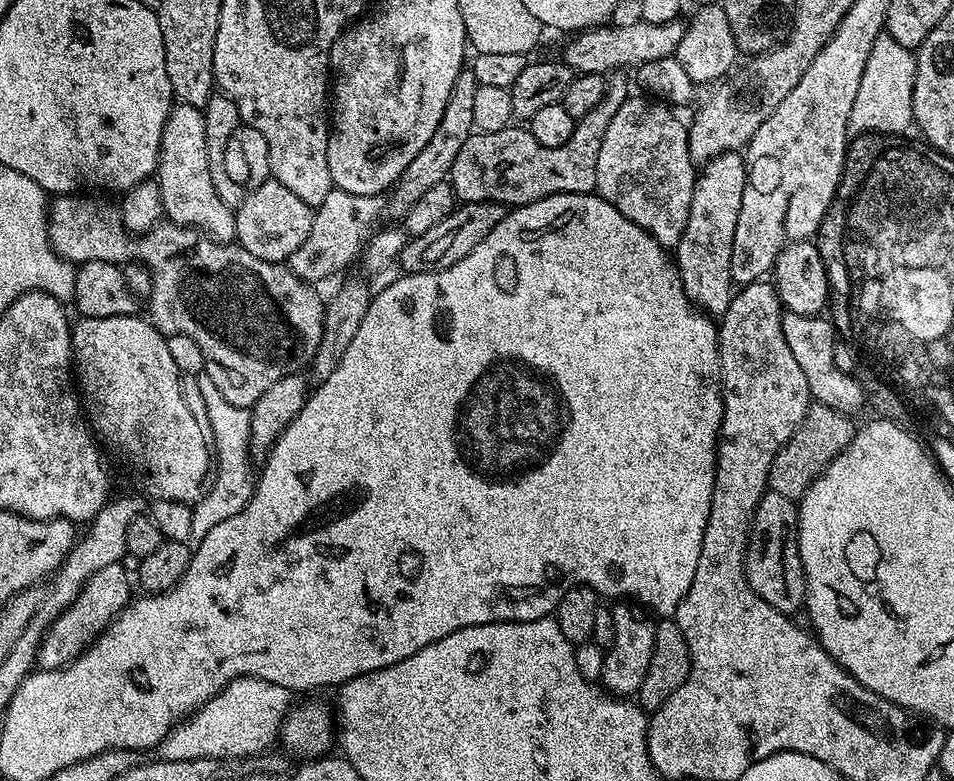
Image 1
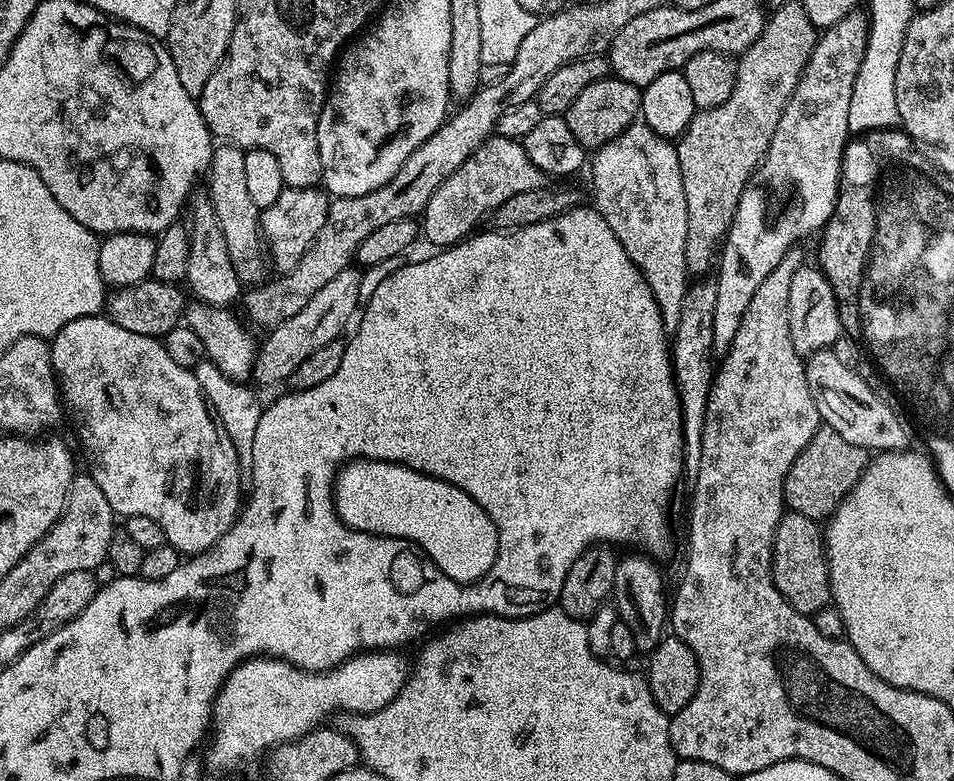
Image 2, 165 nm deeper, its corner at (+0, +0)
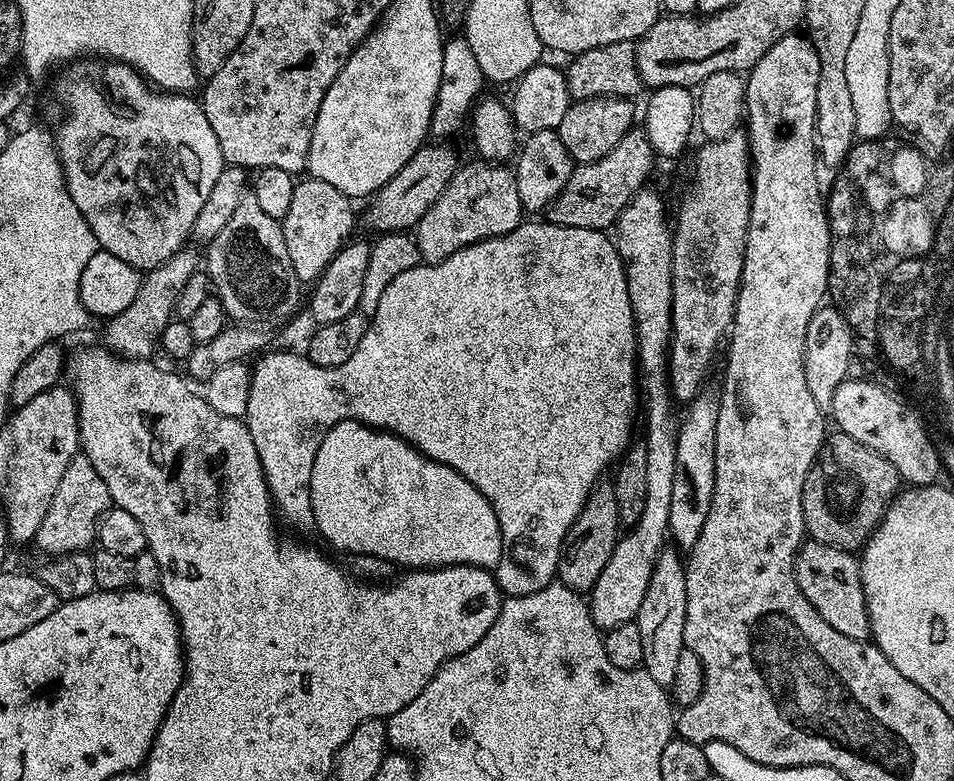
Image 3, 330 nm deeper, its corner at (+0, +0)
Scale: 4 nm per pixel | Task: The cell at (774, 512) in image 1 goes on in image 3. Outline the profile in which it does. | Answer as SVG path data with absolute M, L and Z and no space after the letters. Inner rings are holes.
M811 538L805 539L796 555L796 581L806 594L806 602L838 630L838 634L846 634L846 638L868 640L872 635L870 618L866 610L866 598L862 590L862 574L860 561L853 553L826 546Z

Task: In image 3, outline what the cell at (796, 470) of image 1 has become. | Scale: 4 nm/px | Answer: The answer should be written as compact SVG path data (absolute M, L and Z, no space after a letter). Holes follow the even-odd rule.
M845 432L833 433L825 439L810 474L806 474L802 490L804 527L811 539L855 553L876 531L885 510L901 491L902 481L882 454L874 454L874 450L854 442Z

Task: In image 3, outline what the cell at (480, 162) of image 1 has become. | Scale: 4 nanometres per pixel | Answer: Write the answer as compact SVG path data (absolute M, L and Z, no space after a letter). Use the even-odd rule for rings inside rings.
M474 160L473 164L461 163L457 167L438 202L416 223L414 239L425 264L437 264L466 246L510 234L522 223L515 171L500 162Z

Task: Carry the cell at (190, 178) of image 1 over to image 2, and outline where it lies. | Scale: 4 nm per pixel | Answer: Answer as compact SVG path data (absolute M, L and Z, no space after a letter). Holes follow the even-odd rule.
M204 194L193 195L186 204L187 216L192 242L190 258L186 262L187 287L190 292L192 287L192 292L196 295L193 297L199 303L210 304L214 308L228 308L235 300L237 303L241 299L242 285L234 274L234 262L230 262L230 250L226 250L226 238L222 238L212 201Z

